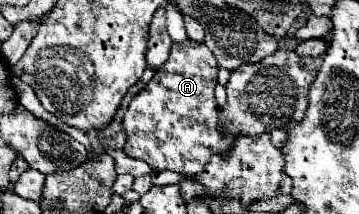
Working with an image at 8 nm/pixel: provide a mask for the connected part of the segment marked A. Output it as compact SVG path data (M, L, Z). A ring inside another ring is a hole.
M195 41L185 43L173 43L171 55L165 61L163 67L157 69L155 77L145 85L143 91L139 91L127 113L123 115L123 131L127 135L127 143L123 147L125 155L133 159L145 161L153 171L175 171L183 177L193 177L209 163L211 153L221 153L227 147L231 147L233 139L225 139L219 133L219 119L217 119L217 103L213 97L213 87L217 83L217 59L215 55L203 45Z

